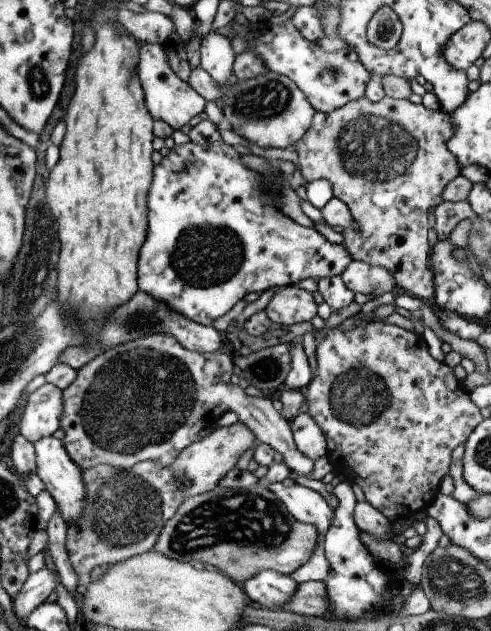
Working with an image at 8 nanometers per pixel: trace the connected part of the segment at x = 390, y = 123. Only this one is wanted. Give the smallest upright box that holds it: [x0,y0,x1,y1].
[295,95,462,300]

